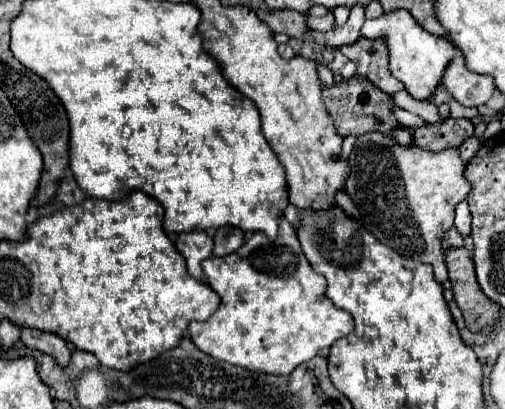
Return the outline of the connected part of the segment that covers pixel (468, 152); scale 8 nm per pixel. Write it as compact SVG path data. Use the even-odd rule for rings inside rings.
M476 137L466 139L458 148L461 158L468 163L480 149L481 143Z

